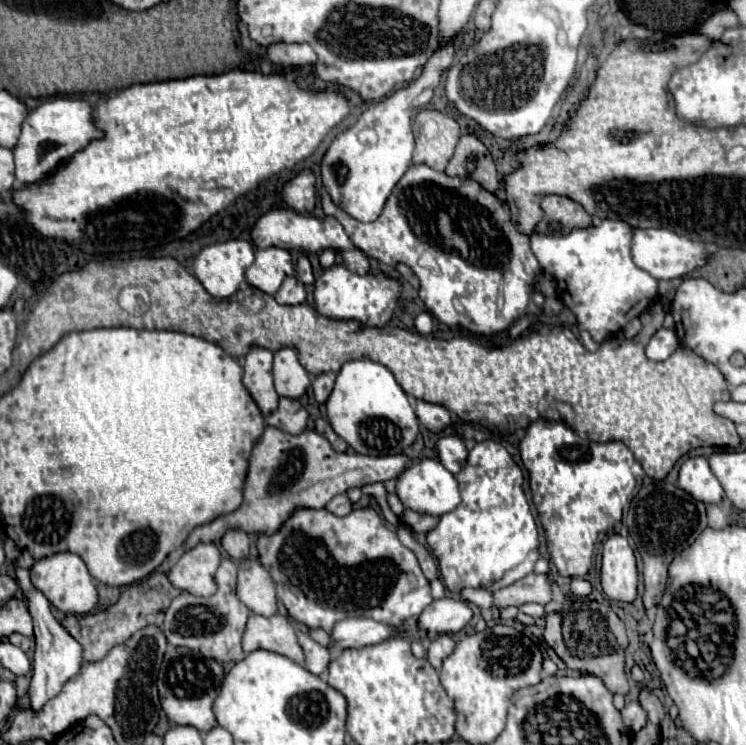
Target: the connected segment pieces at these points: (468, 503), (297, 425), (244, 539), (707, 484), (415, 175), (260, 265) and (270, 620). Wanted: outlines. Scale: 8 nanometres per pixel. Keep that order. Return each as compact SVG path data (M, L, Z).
M482 441L470 451L468 465L464 465L464 469L456 475L456 479L460 483L462 503L454 511L442 515L436 529L432 529L432 533L426 535L428 547L432 549L434 557L438 557L440 561L440 573L450 593L458 595L466 587L498 591L532 573L540 557L538 525L524 495L522 469L514 463L512 455L496 441Z
M282 397L278 409L266 417L266 423L282 429L286 433L302 433L308 423L308 413L300 405L300 401Z
M232 529L222 537L222 547L232 559L244 559L250 553L250 535L240 529Z
M690 457L680 467L680 489L704 503L720 503L724 499L724 489L720 481L710 471L706 457Z
M412 165L404 177L396 183L396 189L388 197L382 215L372 223L352 219L340 207L332 205L324 195L320 199L326 215L338 219L352 239L352 243L374 261L392 267L394 263L406 263L420 279L420 299L432 317L444 325L460 325L476 335L494 335L508 329L516 319L526 313L530 291L540 265L530 249L530 237L520 233L510 221L508 207L496 199L496 195L484 191L476 181L448 177L440 171L428 169L428 165Z
M268 247L268 249L256 251L254 263L244 273L246 281L252 287L268 295L274 295L284 283L284 279L290 275L294 275L292 255L280 247Z
M252 615L248 619L248 633L244 633L244 651L256 649L286 655L296 663L304 663L304 649L298 643L298 629L286 615Z

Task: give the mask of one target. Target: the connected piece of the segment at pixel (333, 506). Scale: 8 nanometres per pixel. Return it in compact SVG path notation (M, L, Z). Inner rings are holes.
M340 493L340 495L336 495L328 505L326 505L326 509L330 511L330 513L336 513L338 517L344 517L344 515L348 515L350 511L352 511L352 501L348 499L348 495L346 493Z

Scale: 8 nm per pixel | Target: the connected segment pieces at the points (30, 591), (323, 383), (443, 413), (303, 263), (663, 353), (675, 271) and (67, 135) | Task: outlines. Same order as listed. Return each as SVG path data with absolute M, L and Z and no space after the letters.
M18 565L14 567L14 571L16 571L16 581L18 581L20 589L26 595L28 609L30 609L30 615L32 615L32 621L34 621L36 653L34 653L34 663L32 663L32 679L30 679L30 687L28 687L28 697L30 697L30 709L38 713L44 707L44 703L54 699L62 691L64 683L80 671L80 667L82 667L82 649L80 649L78 641L72 639L64 631L64 627L54 619L48 599L44 597L42 591L38 591L30 583L30 571L22 569Z
M322 373L314 379L312 383L312 389L314 389L314 397L318 403L326 403L330 393L332 393L332 387L334 387L334 381L336 381L336 375L334 373Z
M416 401L414 409L416 409L416 415L418 415L420 423L426 429L430 429L432 433L442 433L452 423L450 411L446 407L442 407L442 405L434 405L434 403L426 403L426 401Z
M298 253L298 261L296 261L296 275L302 283L310 285L314 283L314 275L312 275L312 267L310 267L310 261L306 257L306 253Z
M662 327L660 331L654 333L650 343L646 345L646 357L652 361L664 361L668 359L676 349L680 347L680 339L674 329Z
M636 229L632 237L632 259L636 267L648 271L656 279L676 279L704 265L704 261L708 259L708 251L700 243L680 237L668 229Z
M50 99L34 107L26 119L22 121L22 133L12 149L16 163L16 179L18 183L34 183L46 177L60 161L68 159L72 153L84 149L88 141L102 137L102 133L92 123L92 105L86 101L70 101L70 99Z

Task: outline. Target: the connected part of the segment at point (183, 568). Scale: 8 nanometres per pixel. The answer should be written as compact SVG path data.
M200 543L196 549L184 553L170 571L170 581L192 595L212 595L216 591L216 569L220 565L220 551L214 543Z

